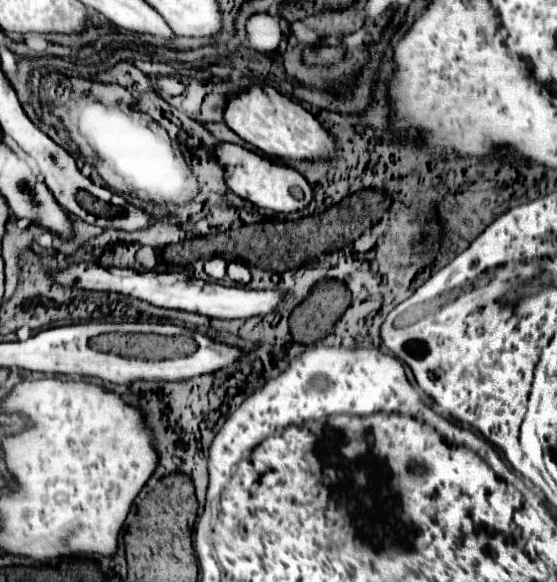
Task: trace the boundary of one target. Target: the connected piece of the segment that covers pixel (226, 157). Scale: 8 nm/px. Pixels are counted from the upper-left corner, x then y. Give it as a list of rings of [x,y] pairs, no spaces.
[[[219,143],[215,147],[215,159],[225,167],[225,179],[229,189],[241,199],[251,201],[257,207],[263,207],[275,213],[297,213],[313,201],[313,189],[307,183],[307,179],[299,175],[295,169],[285,167],[277,161],[271,161],[269,157],[257,155],[239,145]]]

